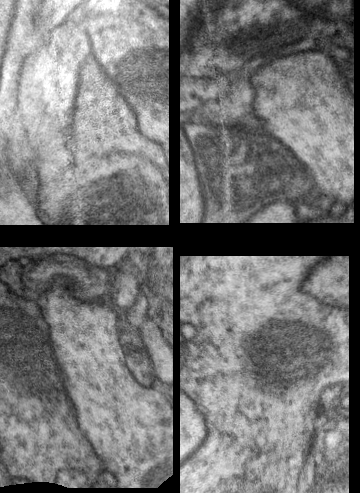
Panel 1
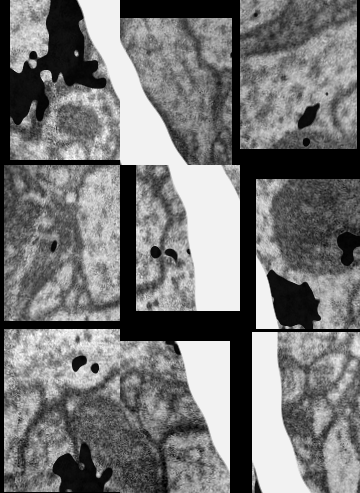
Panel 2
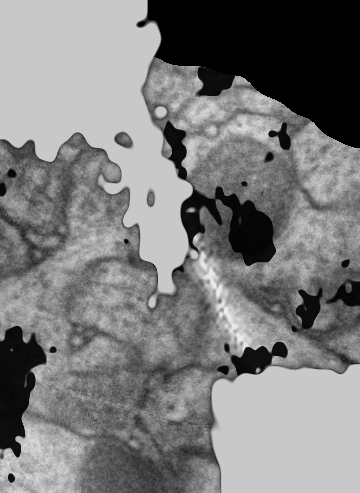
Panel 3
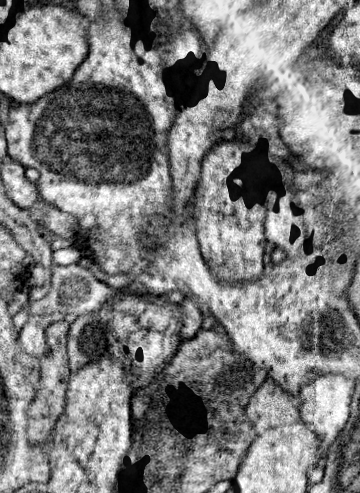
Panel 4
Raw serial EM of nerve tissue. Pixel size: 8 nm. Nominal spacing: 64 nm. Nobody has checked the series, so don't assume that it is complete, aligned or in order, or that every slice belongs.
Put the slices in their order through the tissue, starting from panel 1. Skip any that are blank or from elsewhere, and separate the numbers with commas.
1, 2, 3, 4

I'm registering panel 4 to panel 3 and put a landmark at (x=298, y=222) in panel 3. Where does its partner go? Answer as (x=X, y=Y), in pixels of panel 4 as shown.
(x=105, y=68)

